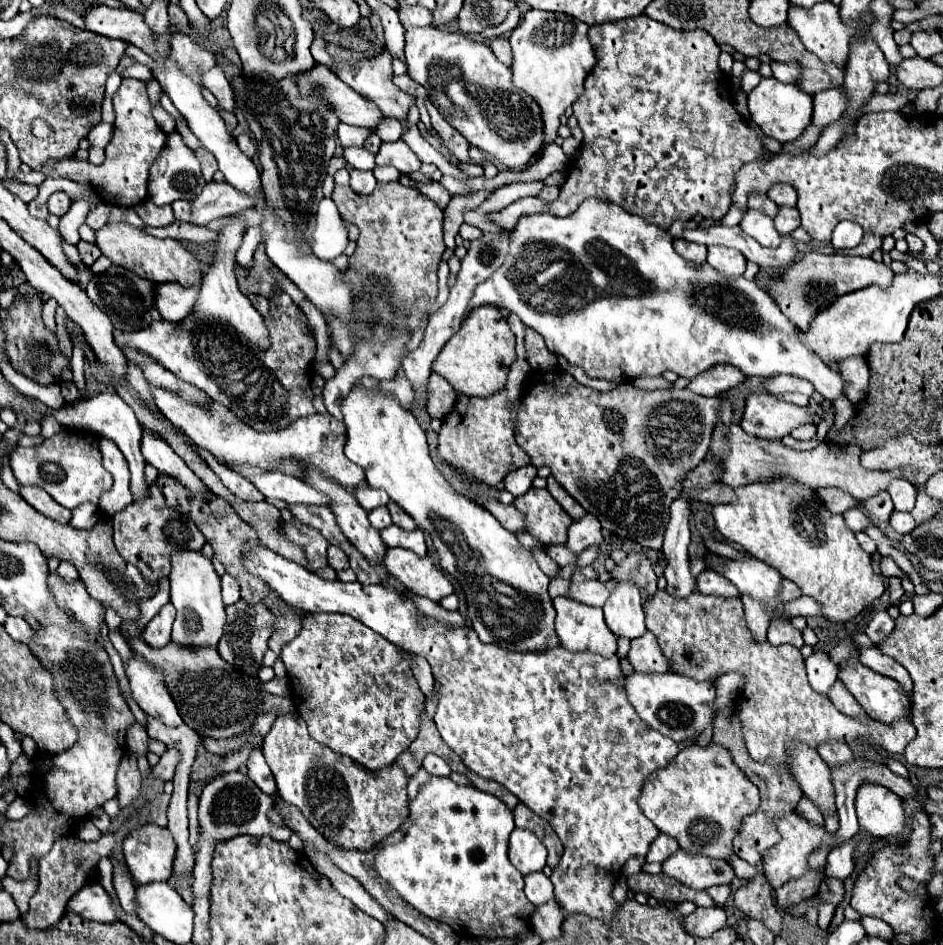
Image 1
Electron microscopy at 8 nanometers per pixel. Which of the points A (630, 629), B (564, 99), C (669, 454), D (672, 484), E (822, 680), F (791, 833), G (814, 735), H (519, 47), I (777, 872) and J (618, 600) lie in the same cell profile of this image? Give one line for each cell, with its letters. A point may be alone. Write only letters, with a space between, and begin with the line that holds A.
A J
B H
C D
E
F I
G

